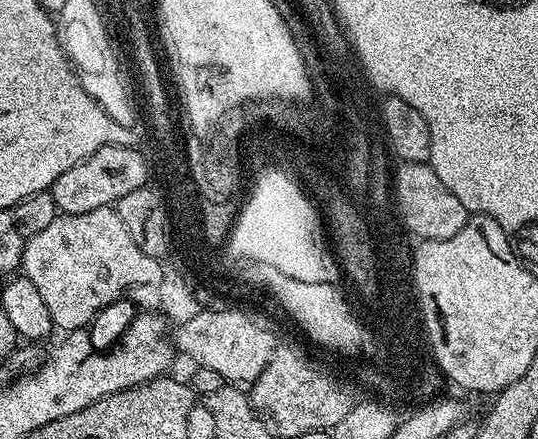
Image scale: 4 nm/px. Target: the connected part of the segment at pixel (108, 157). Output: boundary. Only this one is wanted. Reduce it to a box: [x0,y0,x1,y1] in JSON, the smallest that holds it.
[50,146,148,215]

